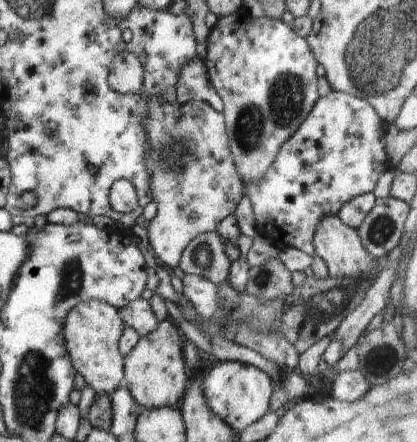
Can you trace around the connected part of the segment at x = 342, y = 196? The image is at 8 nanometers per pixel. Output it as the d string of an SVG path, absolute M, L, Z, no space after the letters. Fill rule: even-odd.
M332 91L320 97L298 131L280 148L274 163L258 184L250 183L246 196L251 198L256 231L268 238L279 250L293 247L316 257L313 239L324 216L337 214L356 196L373 193L378 178L390 168L386 154L386 122L364 98Z

